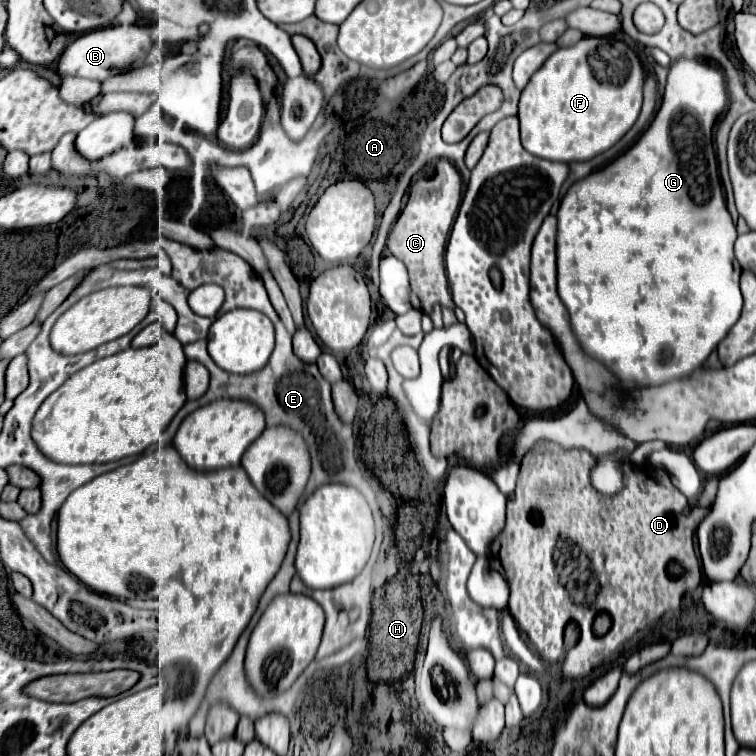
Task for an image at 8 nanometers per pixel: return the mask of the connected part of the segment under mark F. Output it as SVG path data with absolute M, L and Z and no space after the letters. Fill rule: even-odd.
M584 36L574 46L558 48L542 64L542 68L538 72L534 72L528 86L522 90L518 103L520 136L522 136L522 146L530 154L536 154L538 158L546 158L546 160L556 160L556 162L584 162L584 160L590 160L590 158L606 152L608 148L612 148L636 122L640 108L642 108L644 70L640 66L638 56L634 54L634 50L626 46L628 60L630 60L630 76L626 78L626 82L618 84L618 86L608 84L608 82L598 82L588 66L588 50L596 48L604 42L608 42L608 40Z

